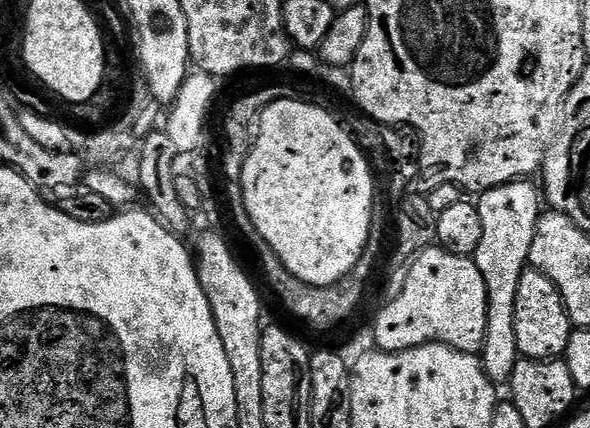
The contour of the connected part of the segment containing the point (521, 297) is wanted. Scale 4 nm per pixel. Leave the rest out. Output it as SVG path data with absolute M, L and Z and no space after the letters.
M526 267L517 285L517 310L515 311L517 350L524 360L557 360L566 353L573 331L571 319L563 305L557 286L545 274L533 267Z

